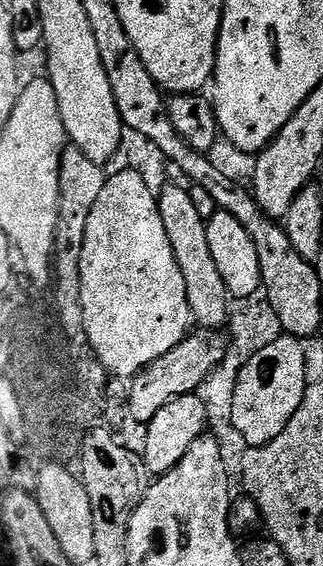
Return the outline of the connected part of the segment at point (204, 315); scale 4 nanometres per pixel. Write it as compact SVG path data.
M176 184L159 189L158 203L162 214L162 226L166 226L166 234L170 238L170 250L174 250L174 258L182 270L182 278L186 278L186 294L193 321L197 325L200 323L204 328L223 329L229 323L230 297L210 254L205 213L200 213L200 208L192 201L191 194Z

